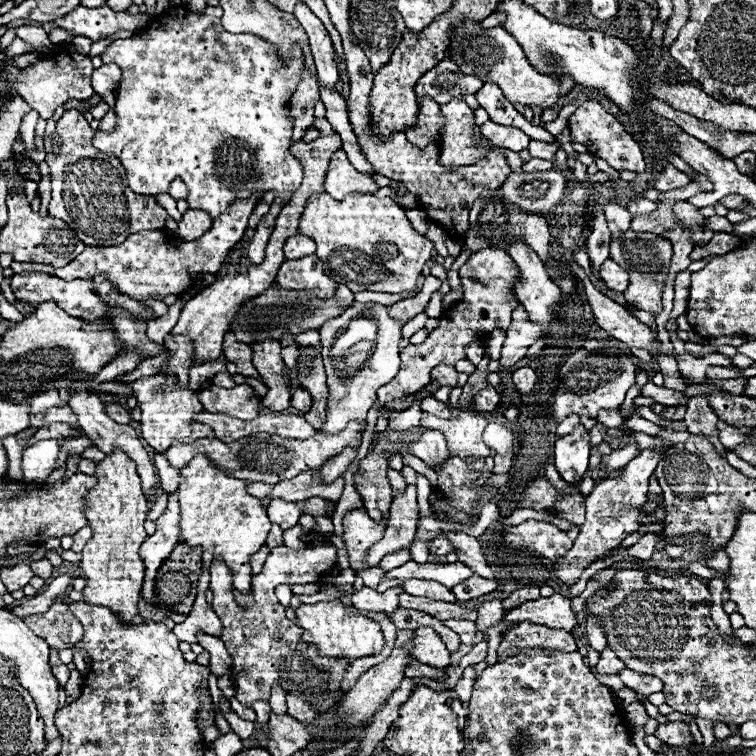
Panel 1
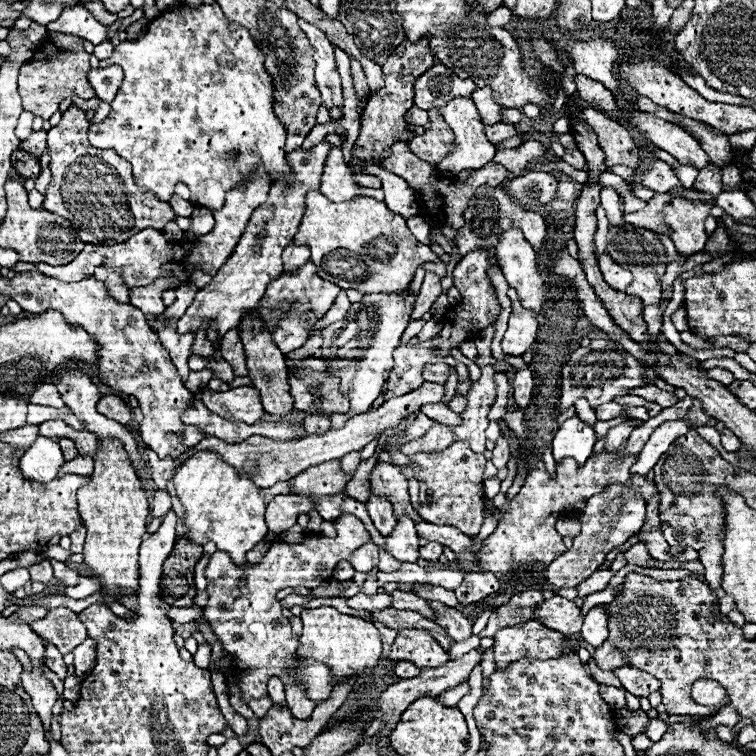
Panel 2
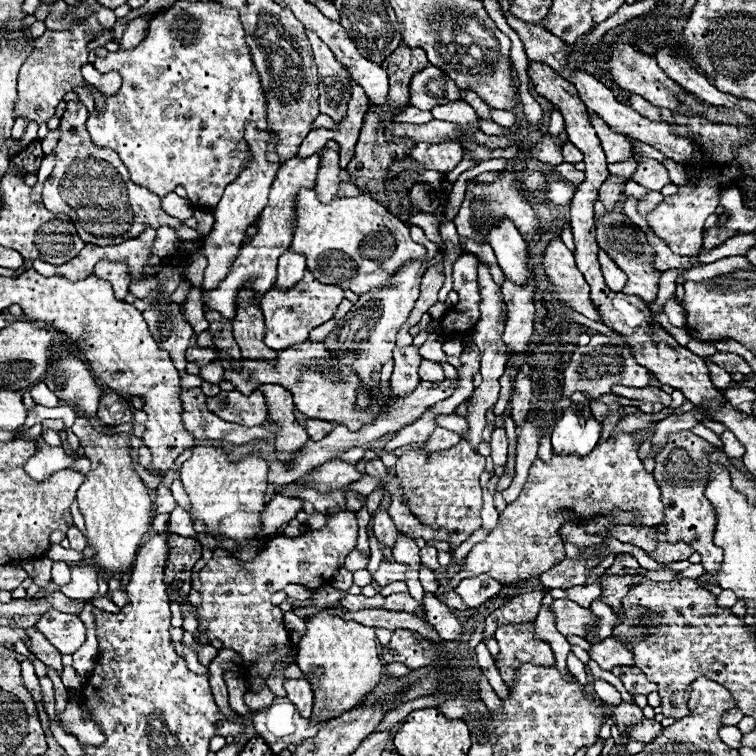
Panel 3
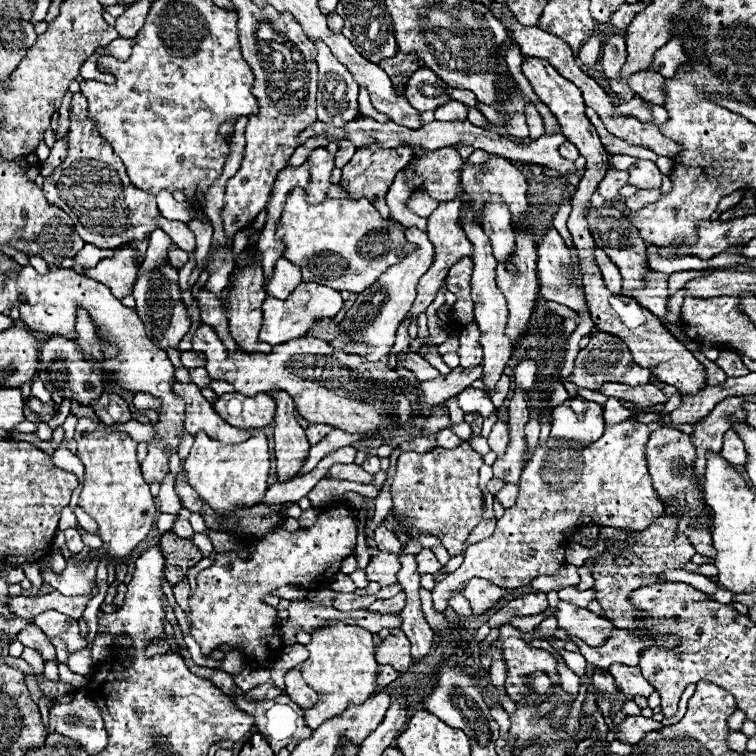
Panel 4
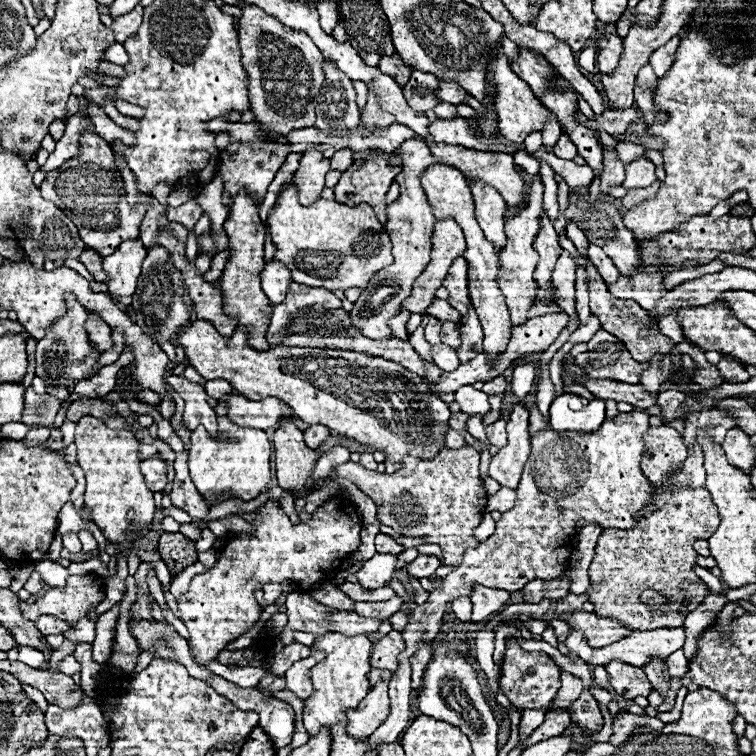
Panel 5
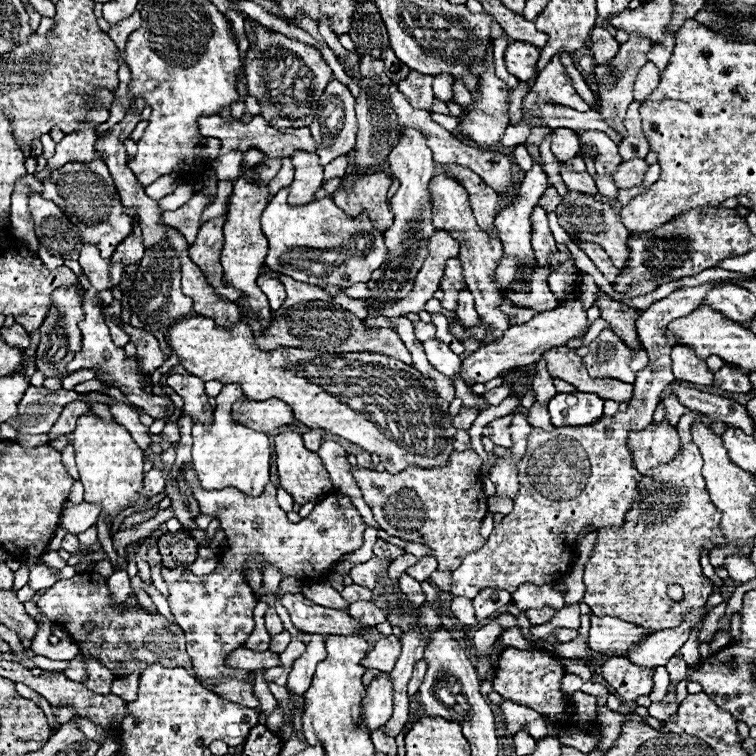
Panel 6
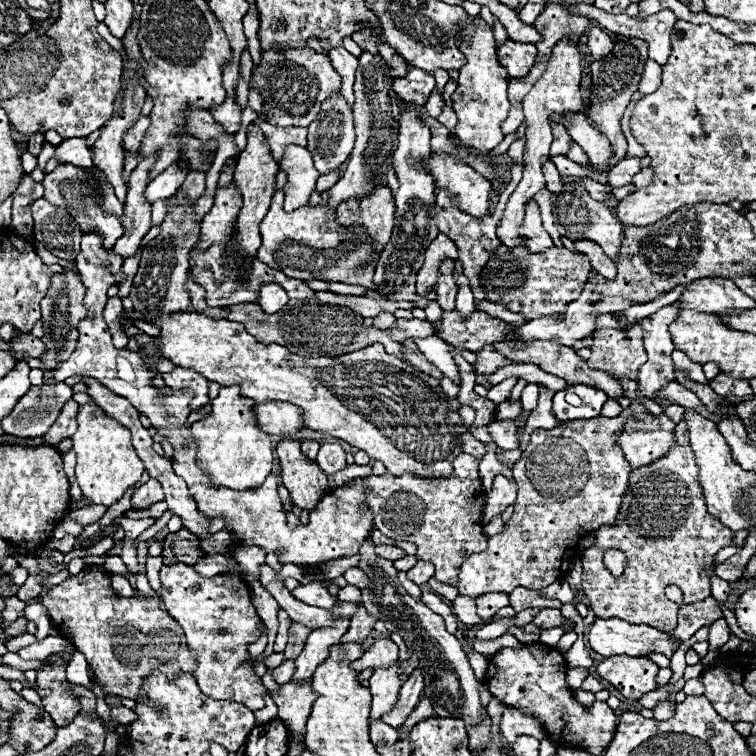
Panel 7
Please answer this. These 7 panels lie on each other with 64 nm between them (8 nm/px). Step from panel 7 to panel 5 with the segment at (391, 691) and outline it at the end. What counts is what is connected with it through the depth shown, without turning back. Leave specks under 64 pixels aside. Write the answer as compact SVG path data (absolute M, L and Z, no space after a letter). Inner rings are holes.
M376 682L366 698L358 704L358 708L348 714L348 734L366 738L370 736L390 714L390 698L388 684Z

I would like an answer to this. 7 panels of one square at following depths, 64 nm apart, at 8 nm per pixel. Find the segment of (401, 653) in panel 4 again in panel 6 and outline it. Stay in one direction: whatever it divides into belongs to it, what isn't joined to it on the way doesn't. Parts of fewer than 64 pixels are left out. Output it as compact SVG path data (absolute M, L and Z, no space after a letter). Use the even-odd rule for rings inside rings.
M386 636L386 638L372 644L372 650L362 660L362 666L376 668L380 672L392 672L396 660L400 656L400 650L402 650L400 640L396 636Z

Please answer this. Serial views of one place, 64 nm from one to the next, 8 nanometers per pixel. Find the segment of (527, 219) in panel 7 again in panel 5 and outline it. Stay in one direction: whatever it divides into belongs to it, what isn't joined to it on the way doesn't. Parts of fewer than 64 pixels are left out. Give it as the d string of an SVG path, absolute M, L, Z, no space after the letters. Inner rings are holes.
M546 214L540 216L540 230L538 230L538 234L536 234L534 248L536 248L536 252L540 254L540 260L538 260L534 278L536 278L536 282L542 286L542 290L546 290L548 294L554 294L554 288L550 286L550 274L552 274L552 270L554 270L554 264L556 264L556 260L558 260L562 248L560 248L560 244L558 244L556 230L554 230L554 226L552 226L552 222L548 220Z

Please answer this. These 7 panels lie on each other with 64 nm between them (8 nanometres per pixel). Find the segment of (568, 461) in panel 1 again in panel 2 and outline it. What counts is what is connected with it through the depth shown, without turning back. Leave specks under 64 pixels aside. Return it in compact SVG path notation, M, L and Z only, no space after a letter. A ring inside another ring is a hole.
M578 416L568 418L556 432L552 446L554 446L554 458L574 458L578 464L586 462L592 456L592 448L596 444L596 432L592 426L584 424Z

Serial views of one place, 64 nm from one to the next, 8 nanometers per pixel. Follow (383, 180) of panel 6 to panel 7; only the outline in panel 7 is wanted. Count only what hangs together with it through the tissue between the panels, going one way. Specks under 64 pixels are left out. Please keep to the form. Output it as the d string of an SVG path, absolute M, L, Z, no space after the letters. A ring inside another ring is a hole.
M376 188L362 202L342 202L336 214L342 226L364 226L372 240L374 254L382 254L394 228L394 200L390 188Z

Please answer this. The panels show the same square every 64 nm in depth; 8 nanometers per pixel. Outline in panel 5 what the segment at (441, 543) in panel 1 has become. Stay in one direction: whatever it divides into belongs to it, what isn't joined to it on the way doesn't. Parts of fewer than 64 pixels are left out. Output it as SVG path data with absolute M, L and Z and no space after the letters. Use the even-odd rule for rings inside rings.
M418 556L408 566L408 574L412 578L430 578L436 572L438 566L440 566L440 560L436 556Z

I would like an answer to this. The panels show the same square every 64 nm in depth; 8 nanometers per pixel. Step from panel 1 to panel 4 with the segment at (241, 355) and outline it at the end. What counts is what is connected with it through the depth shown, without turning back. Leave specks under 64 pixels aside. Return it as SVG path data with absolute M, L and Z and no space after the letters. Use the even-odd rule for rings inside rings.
M200 288L196 300L198 300L198 308L200 308L200 318L202 318L202 322L208 324L208 326L212 326L212 328L218 332L218 336L222 338L222 344L224 344L230 352L236 350L236 342L234 342L234 338L230 336L228 320L226 320L226 316L224 316L224 306L222 306L218 294Z

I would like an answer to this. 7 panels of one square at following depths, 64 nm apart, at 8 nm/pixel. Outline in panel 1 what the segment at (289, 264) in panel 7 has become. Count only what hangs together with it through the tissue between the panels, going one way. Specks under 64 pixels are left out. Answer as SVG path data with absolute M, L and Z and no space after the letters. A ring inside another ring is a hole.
M312 194L308 198L306 210L300 218L298 232L302 236L308 236L316 242L316 256L326 268L326 276L330 276L334 282L344 284L352 292L390 292L400 294L406 290L416 288L416 278L422 272L424 264L432 258L434 244L420 236L416 230L412 230L404 210L396 206L390 198L376 198L372 194L360 194L360 196L346 196L344 200L334 200L328 194Z

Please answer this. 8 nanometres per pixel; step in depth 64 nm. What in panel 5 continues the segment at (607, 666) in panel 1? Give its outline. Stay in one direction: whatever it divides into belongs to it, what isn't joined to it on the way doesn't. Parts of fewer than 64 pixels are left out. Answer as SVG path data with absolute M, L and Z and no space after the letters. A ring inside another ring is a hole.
M684 626L682 628L662 628L662 630L634 630L630 636L626 636L624 640L620 642L614 642L606 648L600 648L600 650L594 650L588 646L586 638L582 632L576 632L572 630L572 634L564 640L564 646L568 648L570 654L576 654L578 658L582 658L586 664L592 664L592 666L606 666L606 662L610 660L624 660L628 662L630 666L636 666L636 668L644 668L652 658L658 658L658 660L664 660L668 658L672 652L680 650L684 646L684 640L686 640L686 634L684 634Z

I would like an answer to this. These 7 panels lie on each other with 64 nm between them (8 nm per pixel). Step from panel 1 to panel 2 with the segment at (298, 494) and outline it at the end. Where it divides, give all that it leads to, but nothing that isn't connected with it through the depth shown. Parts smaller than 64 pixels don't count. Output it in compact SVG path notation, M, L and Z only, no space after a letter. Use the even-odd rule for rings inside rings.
M324 462L298 474L298 478L292 478L290 484L296 488L296 494L300 496L314 494L320 498L342 492L350 478L352 476L340 468L340 462Z

